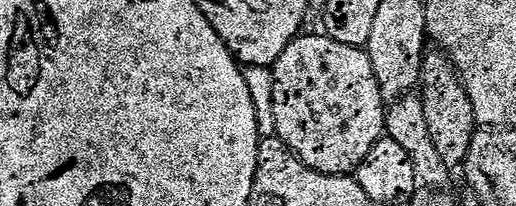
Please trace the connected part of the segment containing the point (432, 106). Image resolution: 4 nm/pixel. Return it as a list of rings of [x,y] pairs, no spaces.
[[[430,50],[421,64],[419,96],[426,109],[427,129],[430,130],[431,140],[439,151],[439,157],[450,169],[460,168],[471,149],[471,141],[479,130],[479,124],[473,112],[471,97],[457,73],[457,68],[448,55],[440,50]]]

